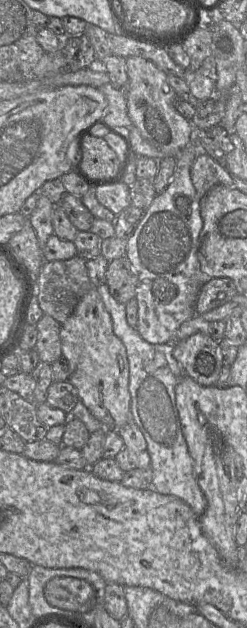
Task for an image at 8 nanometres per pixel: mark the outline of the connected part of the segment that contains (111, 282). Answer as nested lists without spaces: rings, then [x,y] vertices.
[[[126,256],[109,262],[106,284],[111,296],[119,303],[126,304],[136,297],[138,278]]]

